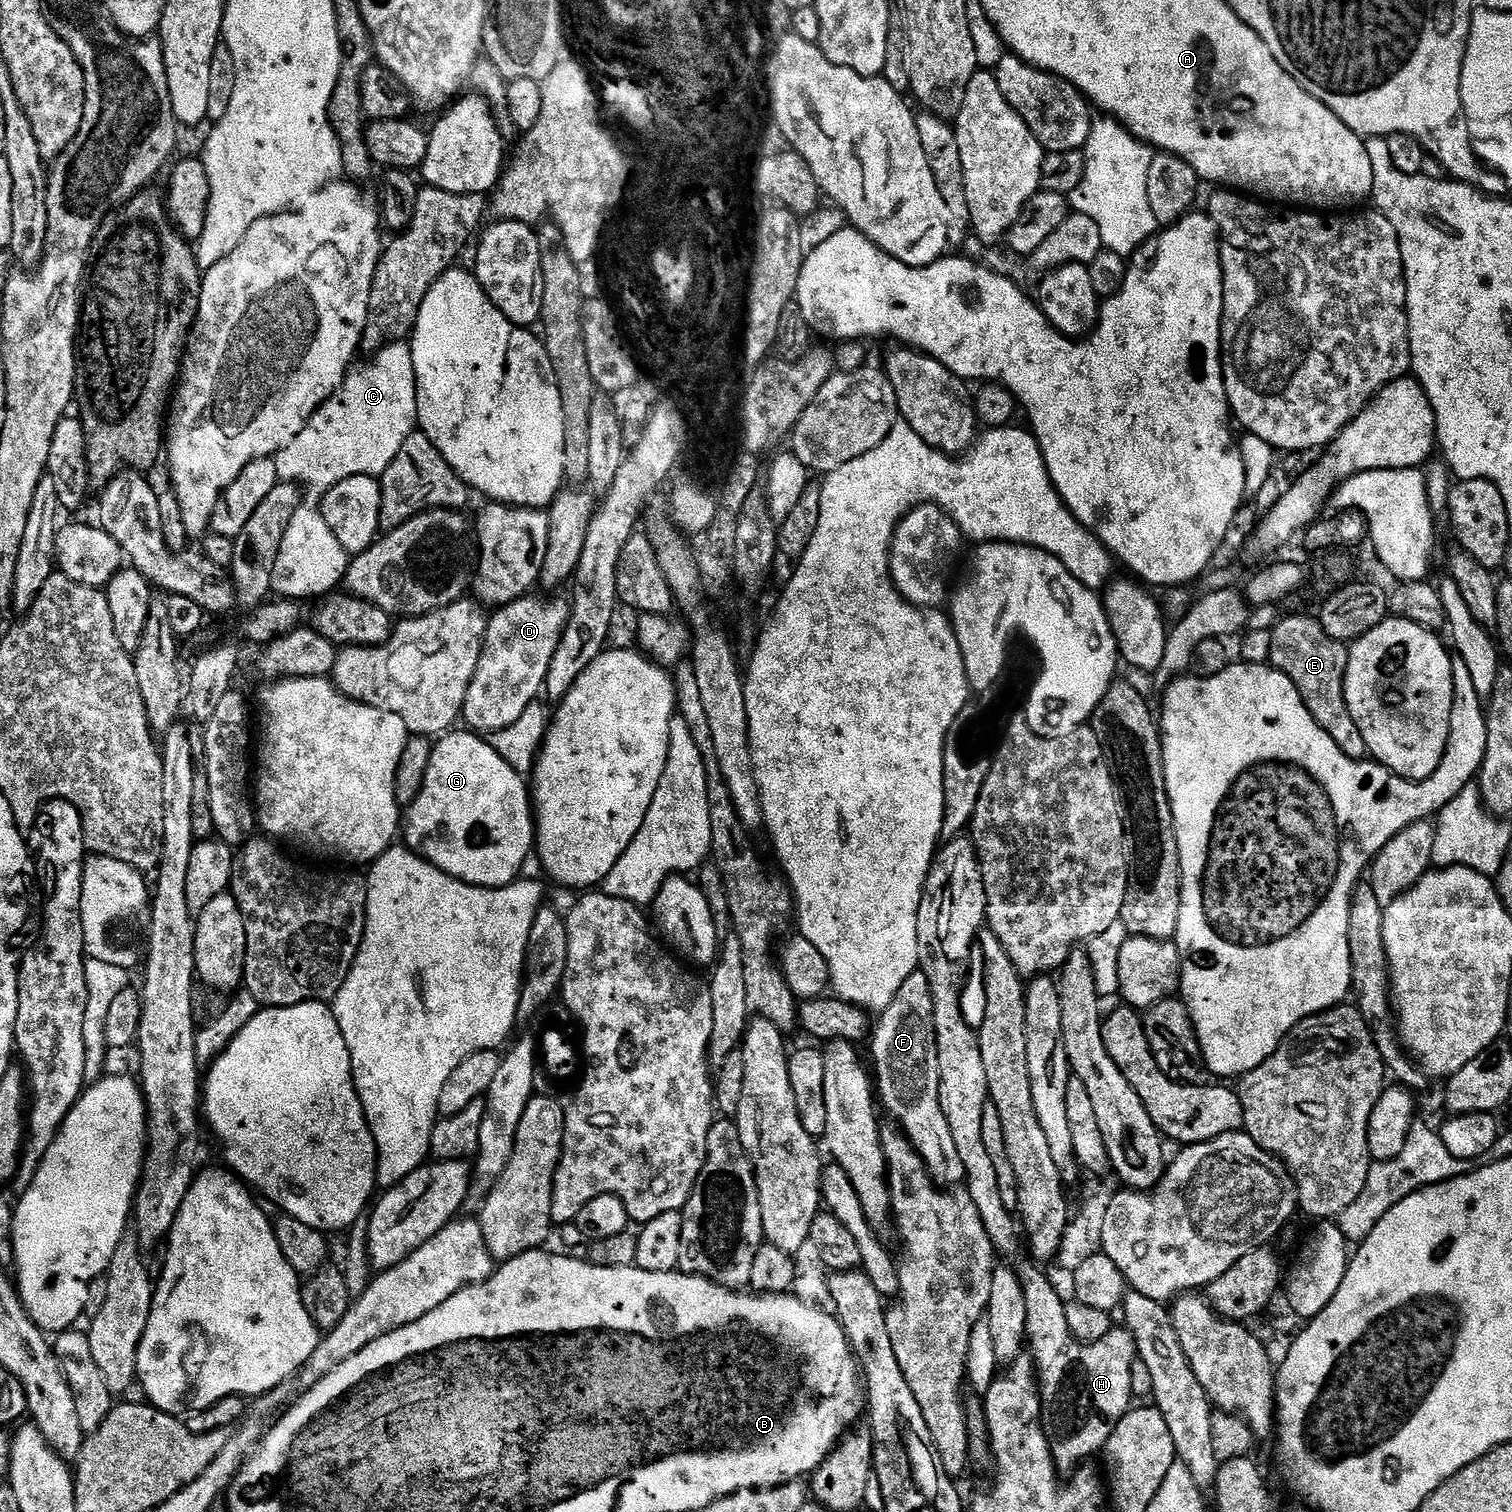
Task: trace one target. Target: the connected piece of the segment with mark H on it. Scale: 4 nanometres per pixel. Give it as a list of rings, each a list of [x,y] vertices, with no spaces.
[[[1031,1258],[1014,1264],[1017,1278],[1026,1300],[1026,1344],[1030,1349],[1032,1363],[1036,1365],[1036,1379],[1040,1386],[1040,1411],[1044,1421],[1044,1432],[1052,1447],[1052,1461],[1061,1473],[1068,1474],[1081,1467],[1092,1455],[1099,1453],[1108,1443],[1110,1434],[1122,1422],[1122,1418],[1134,1404],[1130,1374],[1132,1363],[1137,1360],[1136,1339],[1123,1326],[1114,1326],[1106,1338],[1093,1344],[1084,1344],[1070,1334],[1066,1323],[1066,1300],[1060,1297],[1052,1280],[1043,1272],[1041,1265]]]

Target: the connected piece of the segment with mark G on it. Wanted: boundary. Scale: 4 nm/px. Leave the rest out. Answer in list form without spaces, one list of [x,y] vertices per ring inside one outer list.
[[[471,730],[449,731],[432,745],[430,766],[426,766],[426,778],[416,800],[407,805],[402,816],[402,840],[411,852],[417,852],[423,860],[429,860],[438,870],[450,874],[455,880],[473,884],[479,888],[501,888],[515,884],[524,863],[534,852],[536,821],[534,801],[525,777],[515,772],[488,744],[483,735]]]

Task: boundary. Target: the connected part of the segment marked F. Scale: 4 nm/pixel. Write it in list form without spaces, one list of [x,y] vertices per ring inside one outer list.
[[[917,971],[910,974],[910,978],[906,978],[906,982],[902,982],[902,987],[898,990],[898,994],[894,994],[894,1002],[890,1002],[890,1006],[885,1012],[879,1013],[877,1022],[874,1024],[874,1035],[872,1040],[872,1060],[876,1063],[876,1072],[874,1068],[874,1088],[878,1093],[879,1103],[893,1116],[895,1123],[901,1132],[907,1136],[908,1141],[914,1146],[914,1150],[924,1160],[928,1173],[932,1175],[933,1180],[940,1186],[956,1186],[964,1179],[964,1167],[962,1166],[962,1158],[958,1158],[958,1150],[954,1146],[954,1138],[950,1135],[950,1126],[946,1122],[946,1114],[942,1114],[942,1106],[940,1105],[940,1067],[938,1066],[938,1046],[936,1045],[936,1031],[934,1030],[934,998],[930,994],[930,982],[926,982],[926,974]]]

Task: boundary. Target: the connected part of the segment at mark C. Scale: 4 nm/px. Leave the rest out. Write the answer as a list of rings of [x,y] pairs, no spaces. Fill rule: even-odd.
[[[404,342],[388,344],[369,360],[372,360],[369,364],[364,364],[361,368],[353,367],[345,375],[340,389],[313,414],[302,434],[298,434],[294,442],[290,442],[287,448],[278,453],[279,479],[298,482],[307,502],[301,503],[300,511],[294,514],[294,518],[290,518],[290,526],[286,526],[286,538],[282,538],[274,577],[274,592],[277,597],[304,602],[307,596],[324,598],[333,590],[339,589],[336,588],[339,584],[341,587],[348,571],[350,556],[338,538],[334,538],[330,526],[326,526],[324,515],[317,511],[317,505],[324,499],[326,492],[346,478],[361,474],[383,474],[386,466],[394,462],[394,454],[402,450],[402,442],[406,442],[406,438],[417,431],[416,375],[411,347]]]

